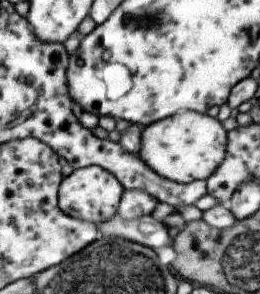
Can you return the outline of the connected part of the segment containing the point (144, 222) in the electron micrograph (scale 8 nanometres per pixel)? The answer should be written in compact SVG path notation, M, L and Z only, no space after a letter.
M116 214L111 220L98 225L98 229L102 236L121 237L156 250L173 244L169 228L151 215L126 221Z

